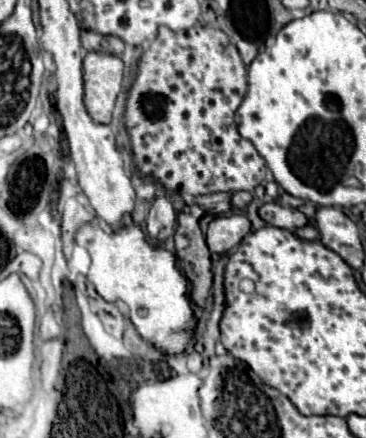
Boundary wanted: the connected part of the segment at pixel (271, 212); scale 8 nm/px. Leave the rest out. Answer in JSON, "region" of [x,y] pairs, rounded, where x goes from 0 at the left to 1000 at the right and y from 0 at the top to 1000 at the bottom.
{"region":[[[749,461],[716,466],[710,493],[732,511],[760,516],[760,521],[781,521],[781,525],[803,525],[803,521],[842,516],[842,498],[820,479],[809,479],[809,475],[770,475],[770,470],[749,466]]]}

